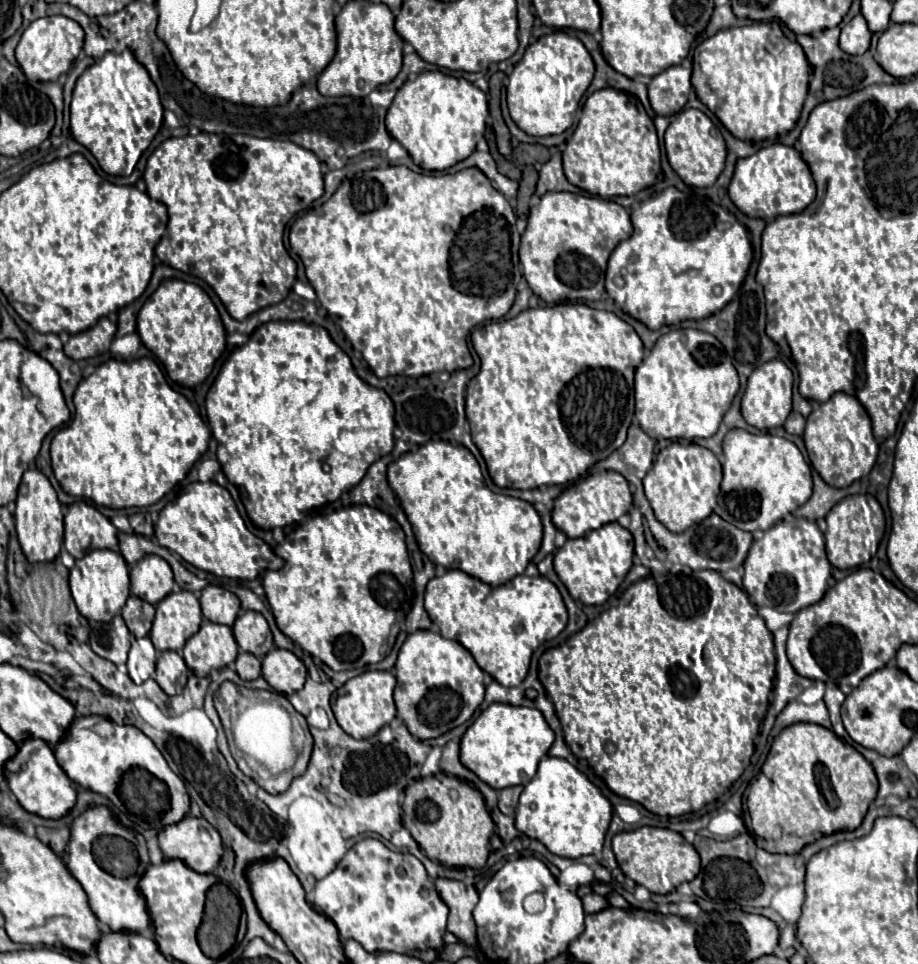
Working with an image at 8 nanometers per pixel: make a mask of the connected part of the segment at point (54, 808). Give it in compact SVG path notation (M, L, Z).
M28 738L18 746L18 754L6 764L6 780L10 790L16 794L22 808L40 818L60 820L66 816L76 804L76 790L72 788L70 778L56 762L54 752L40 738Z

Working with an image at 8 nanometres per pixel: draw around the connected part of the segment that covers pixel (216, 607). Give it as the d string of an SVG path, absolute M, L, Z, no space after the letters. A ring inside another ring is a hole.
M206 586L200 596L202 614L210 622L232 626L238 612L240 612L240 600L230 590L224 590L220 586Z

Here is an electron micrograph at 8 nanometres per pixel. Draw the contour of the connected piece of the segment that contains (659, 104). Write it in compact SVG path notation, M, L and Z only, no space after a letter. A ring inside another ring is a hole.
M672 66L658 76L654 76L648 84L648 98L650 106L660 116L674 116L678 114L692 90L690 82L692 70L684 66Z

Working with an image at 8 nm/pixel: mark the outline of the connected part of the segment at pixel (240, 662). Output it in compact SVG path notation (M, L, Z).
M240 652L238 658L236 658L236 672L242 680L254 680L260 676L260 670L262 670L262 664L256 656L248 654L248 652Z

